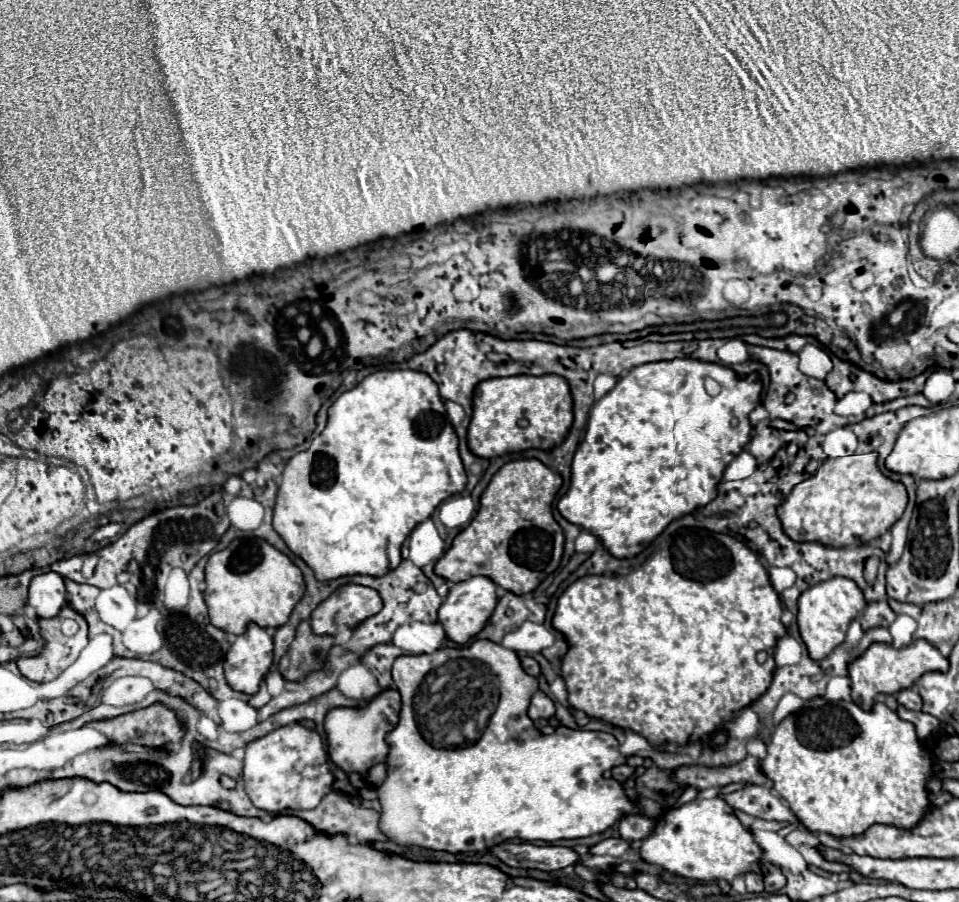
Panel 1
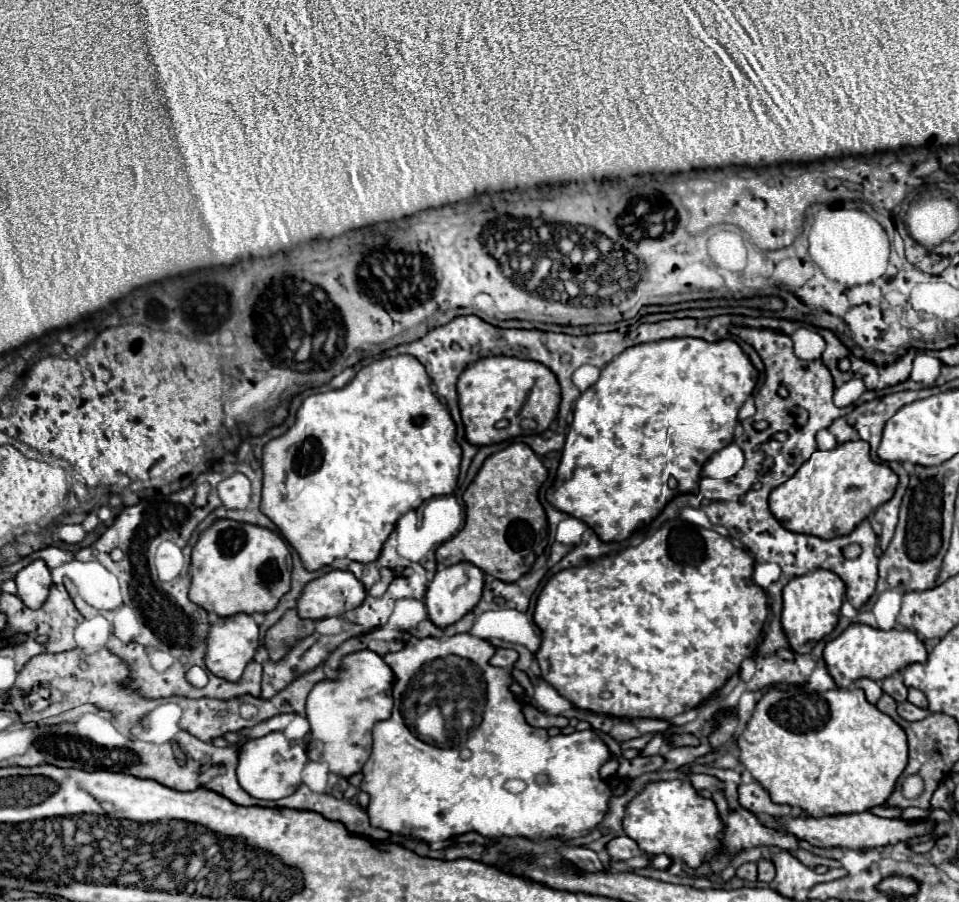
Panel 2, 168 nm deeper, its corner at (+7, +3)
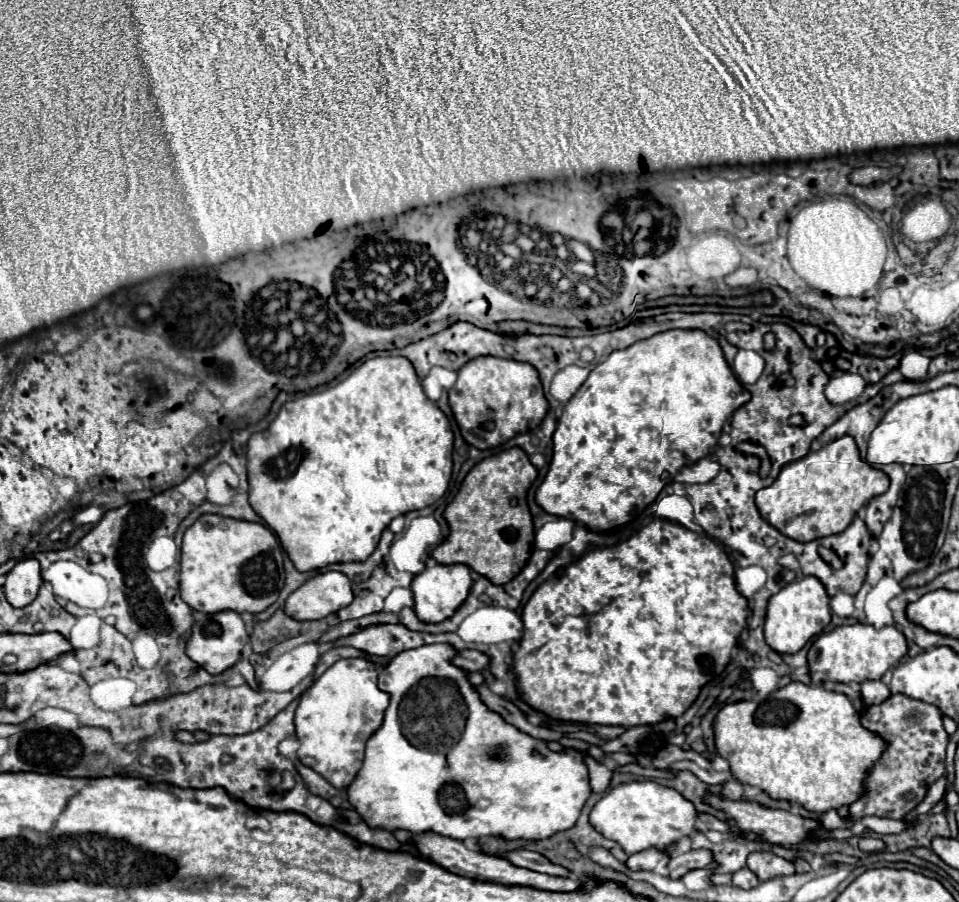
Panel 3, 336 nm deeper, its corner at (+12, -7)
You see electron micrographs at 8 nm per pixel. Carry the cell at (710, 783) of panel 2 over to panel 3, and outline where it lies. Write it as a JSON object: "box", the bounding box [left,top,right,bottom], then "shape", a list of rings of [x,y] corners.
{"box":[722,779,744,799],"shape":[[[736,779],[728,781],[728,783],[722,787],[722,795],[728,795],[728,799],[740,799],[742,793],[744,793],[744,787],[742,787],[742,783],[736,781]]]}

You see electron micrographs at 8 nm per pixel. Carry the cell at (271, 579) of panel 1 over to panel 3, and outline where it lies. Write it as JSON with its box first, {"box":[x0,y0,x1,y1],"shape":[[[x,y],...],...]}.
{"box":[180,515,284,613],"shape":[[[200,515],[182,539],[180,595],[196,611],[216,613],[232,609],[236,613],[260,613],[270,607],[284,585],[282,547],[274,533],[262,523]]]}

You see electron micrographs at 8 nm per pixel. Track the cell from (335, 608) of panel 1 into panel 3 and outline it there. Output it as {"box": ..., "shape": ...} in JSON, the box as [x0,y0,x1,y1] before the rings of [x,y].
{"box":[284,571,352,621],"shape":[[[322,571],[290,593],[284,605],[284,613],[298,621],[314,621],[336,613],[352,599],[352,581],[344,573]]]}

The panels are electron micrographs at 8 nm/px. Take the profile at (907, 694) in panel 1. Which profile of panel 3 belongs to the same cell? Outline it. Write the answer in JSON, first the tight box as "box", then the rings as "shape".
{"box":[860,681,890,707],"shape":[[[862,681],[860,683],[860,699],[866,707],[878,705],[886,701],[888,697],[890,697],[890,689],[882,681]]]}

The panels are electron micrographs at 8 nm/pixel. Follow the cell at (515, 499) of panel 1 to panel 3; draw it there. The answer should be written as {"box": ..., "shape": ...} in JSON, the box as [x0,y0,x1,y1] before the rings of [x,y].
{"box":[432,447,536,585],"shape":[[[520,447],[478,461],[464,477],[456,497],[444,509],[450,535],[434,547],[432,557],[444,565],[464,563],[496,585],[514,579],[530,559],[534,525],[526,505],[526,491],[536,475],[536,467]]]}

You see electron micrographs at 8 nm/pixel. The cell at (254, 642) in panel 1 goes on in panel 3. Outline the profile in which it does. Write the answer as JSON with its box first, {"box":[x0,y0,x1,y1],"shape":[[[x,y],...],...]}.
{"box":[186,611,248,675],"shape":[[[194,611],[194,625],[192,625],[192,635],[186,645],[186,655],[196,661],[200,667],[204,667],[208,673],[218,675],[232,667],[240,655],[242,647],[248,643],[248,633],[244,627],[244,621],[236,611],[220,611],[212,615],[204,615]]]}

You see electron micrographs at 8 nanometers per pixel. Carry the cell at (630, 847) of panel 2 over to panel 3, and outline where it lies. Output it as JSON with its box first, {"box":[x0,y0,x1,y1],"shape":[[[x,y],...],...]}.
{"box":[626,843,676,871],"shape":[[[674,843],[674,845],[668,845],[668,847],[664,847],[664,849],[652,847],[652,849],[646,849],[646,851],[640,851],[640,853],[630,855],[628,861],[626,861],[626,865],[628,865],[632,871],[638,871],[638,869],[650,869],[650,871],[652,871],[652,869],[658,865],[660,859],[670,857],[674,851],[676,851],[676,843]]]}

